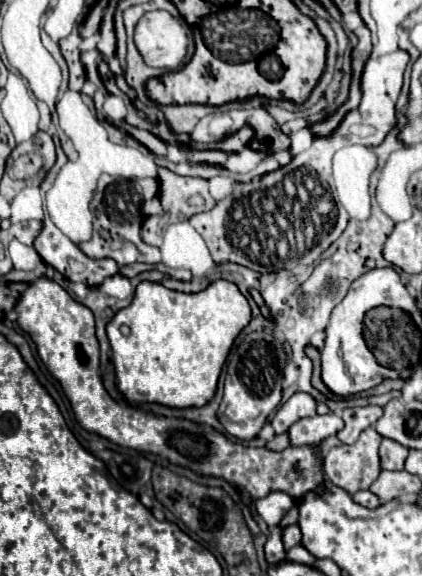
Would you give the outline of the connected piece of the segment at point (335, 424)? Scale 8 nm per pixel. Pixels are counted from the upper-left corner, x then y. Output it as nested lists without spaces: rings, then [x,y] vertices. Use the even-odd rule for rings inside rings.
[[[335,413],[327,415],[315,415],[299,419],[289,429],[289,441],[291,447],[319,447],[323,439],[337,435],[343,429],[343,419]]]

